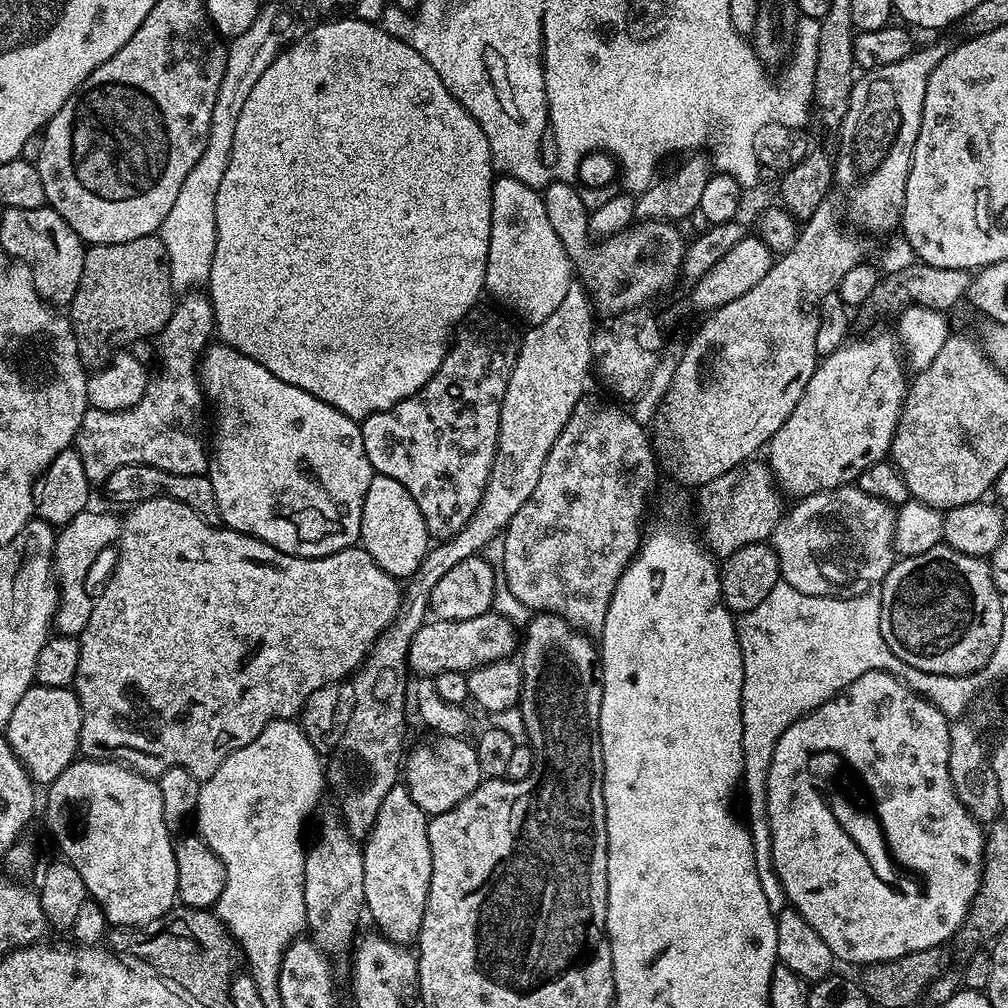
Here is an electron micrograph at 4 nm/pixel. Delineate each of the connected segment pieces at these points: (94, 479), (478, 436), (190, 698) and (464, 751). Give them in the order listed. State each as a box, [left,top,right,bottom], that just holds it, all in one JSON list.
[[74,290,214,485],[360,312,518,541],[74,496,402,781],[402,735,482,817]]

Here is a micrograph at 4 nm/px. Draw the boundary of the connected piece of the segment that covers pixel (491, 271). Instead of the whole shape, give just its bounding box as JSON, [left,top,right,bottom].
[485,175,574,325]

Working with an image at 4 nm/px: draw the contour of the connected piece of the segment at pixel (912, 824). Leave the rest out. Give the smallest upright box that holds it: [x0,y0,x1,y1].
[764,672,986,966]

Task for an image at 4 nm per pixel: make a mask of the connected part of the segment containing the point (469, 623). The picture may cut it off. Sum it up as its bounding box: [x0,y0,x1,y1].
[406,610,518,675]

